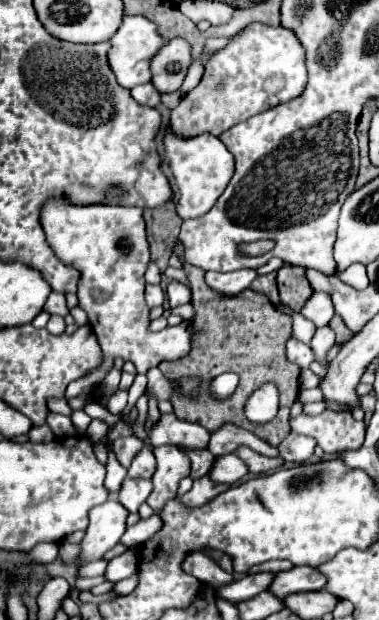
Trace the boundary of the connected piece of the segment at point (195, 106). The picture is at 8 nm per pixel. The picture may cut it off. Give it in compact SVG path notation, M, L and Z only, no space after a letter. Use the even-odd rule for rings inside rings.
M254 22L206 64L200 84L192 92L188 92L182 98L182 102L172 110L170 128L180 138L200 136L204 132L220 136L224 130L232 128L234 124L238 124L242 120L248 120L250 116L256 116L264 110L270 110L278 104L298 98L300 92L304 92L306 84L308 84L306 54L304 54L300 40L296 38L296 34L292 34L292 30L288 30L288 28L272 28L272 26Z

